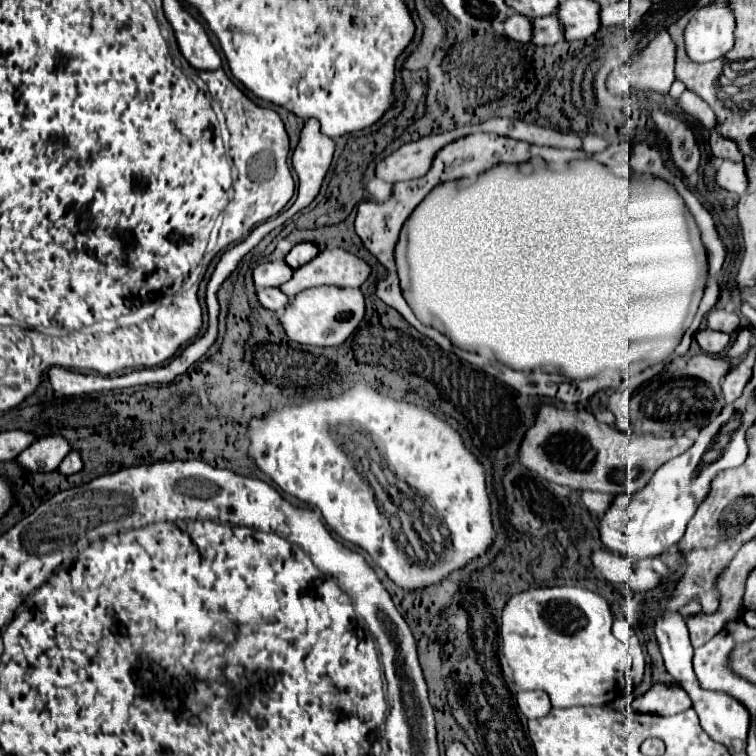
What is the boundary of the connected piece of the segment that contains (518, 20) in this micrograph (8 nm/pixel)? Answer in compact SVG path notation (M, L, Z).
M518 13L508 15L506 21L504 21L504 33L506 33L510 39L514 39L514 41L530 43L530 31L532 31L530 19L520 17Z

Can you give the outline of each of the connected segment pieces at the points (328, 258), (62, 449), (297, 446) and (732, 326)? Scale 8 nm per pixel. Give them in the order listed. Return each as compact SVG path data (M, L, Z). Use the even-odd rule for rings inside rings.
M324 249L310 263L296 269L292 279L280 285L280 289L292 299L296 293L320 285L360 287L368 275L370 267L356 255L344 249Z
M42 437L36 439L28 449L24 449L16 461L30 473L50 473L56 471L60 461L68 455L70 445L62 437Z
M356 385L350 391L346 391L338 399L322 399L322 401L308 401L294 407L284 407L280 411L270 413L264 419L252 419L250 421L250 455L254 457L260 471L272 477L276 485L280 485L286 493L316 505L322 511L322 517L326 523L346 541L360 545L370 553L370 557L386 571L386 575L400 585L402 589L420 589L426 585L434 585L440 579L444 579L452 569L462 567L470 559L482 555L494 541L494 529L490 519L490 501L486 493L486 479L484 479L484 467L476 461L476 457L464 447L462 437L442 419L432 415L426 409L420 409L416 405L394 401L390 397L380 395L378 391ZM340 433L362 433L366 435L374 447L384 455L384 461L388 463L388 469L404 483L408 483L412 489L416 489L418 495L426 499L426 503L434 509L434 515L438 521L448 529L442 551L430 561L430 557L420 559L412 557L406 551L408 539L402 533L402 527L398 527L398 535L394 533L394 527L390 525L388 517L382 513L376 493L370 487L370 483L358 473L356 461L350 453L346 453L346 445Z
M712 309L706 317L706 327L732 335L740 327L740 317L736 313L726 313L722 309Z

